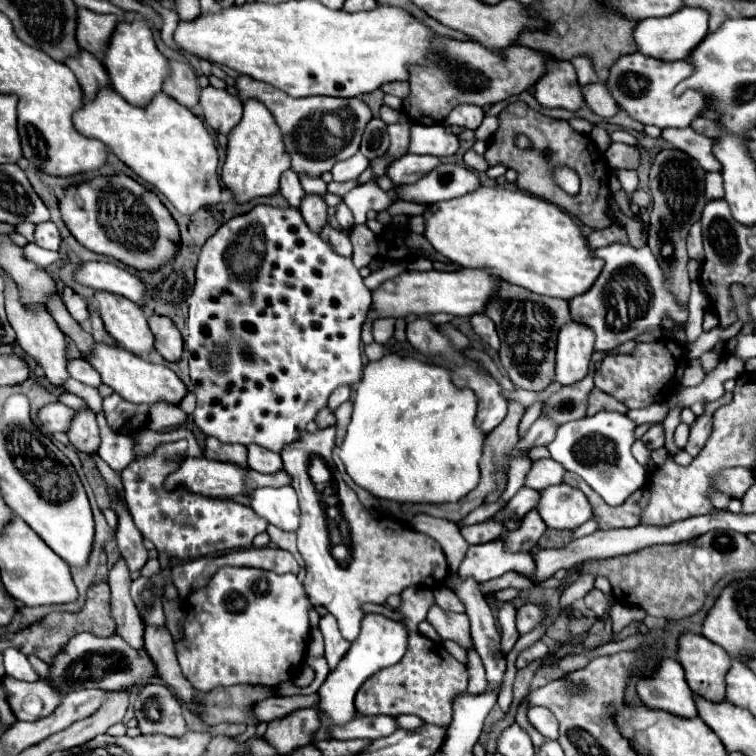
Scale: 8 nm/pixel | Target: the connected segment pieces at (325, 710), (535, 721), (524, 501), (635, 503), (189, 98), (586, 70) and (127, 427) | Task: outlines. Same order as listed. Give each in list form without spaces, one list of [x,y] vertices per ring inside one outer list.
[[[367,614],[363,618],[361,632],[359,632],[357,640],[351,644],[347,656],[343,656],[343,660],[337,664],[335,670],[329,672],[327,680],[319,688],[319,710],[321,710],[319,720],[321,720],[321,726],[313,736],[313,744],[319,742],[319,740],[331,740],[331,734],[329,734],[331,724],[347,724],[347,722],[355,720],[357,710],[353,706],[353,700],[355,700],[355,694],[361,688],[361,684],[369,676],[381,672],[383,668],[397,664],[403,658],[405,648],[407,648],[407,630],[403,630],[401,622],[395,622],[395,620],[391,620],[383,614]]]
[[[535,706],[535,708],[529,708],[527,712],[529,716],[529,722],[547,738],[553,738],[557,740],[559,738],[559,724],[555,720],[555,714],[553,712],[547,712],[547,708],[541,708],[541,706]]]
[[[523,486],[523,488],[519,488],[519,492],[509,500],[509,504],[507,504],[507,512],[503,512],[503,514],[497,514],[495,516],[495,520],[505,520],[505,518],[523,518],[529,510],[533,510],[535,506],[537,506],[537,502],[539,502],[539,490],[533,490],[533,488],[529,488],[529,486]]]
[[[567,472],[565,474],[565,484],[585,492],[585,496],[589,498],[589,502],[591,502],[591,506],[595,510],[595,520],[599,522],[601,530],[637,526],[639,524],[639,516],[641,516],[643,508],[647,506],[647,496],[651,496],[649,482],[647,482],[643,488],[639,488],[639,492],[633,492],[623,504],[611,508],[609,504],[603,504],[603,500],[599,500],[599,494],[591,492],[591,486],[587,486],[585,480],[579,480],[579,476]]]
[[[171,60],[171,76],[163,84],[163,92],[175,98],[185,108],[193,110],[199,104],[199,92],[201,92],[195,70],[187,62]]]
[[[577,56],[575,60],[571,60],[573,68],[575,68],[575,74],[577,74],[577,80],[581,86],[585,84],[591,84],[591,82],[597,82],[597,76],[595,76],[595,70],[591,66],[591,62],[585,58],[585,56]]]
[[[117,394],[103,398],[103,410],[107,410],[107,424],[113,432],[135,434],[147,424],[149,404],[133,404]]]

